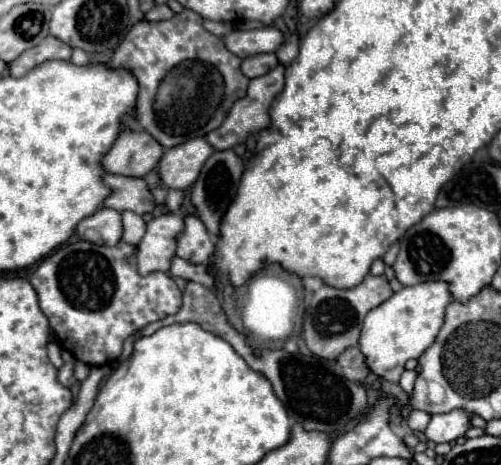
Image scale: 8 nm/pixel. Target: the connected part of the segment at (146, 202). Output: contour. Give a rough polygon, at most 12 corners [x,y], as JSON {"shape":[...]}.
{"shape":[[105,175],[113,189],[103,205],[151,213],[155,199],[145,179]]}

